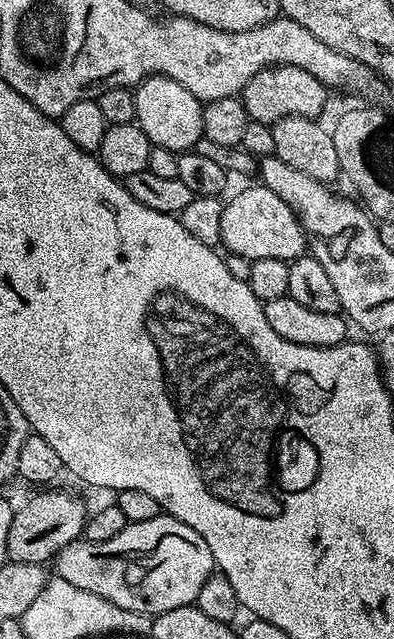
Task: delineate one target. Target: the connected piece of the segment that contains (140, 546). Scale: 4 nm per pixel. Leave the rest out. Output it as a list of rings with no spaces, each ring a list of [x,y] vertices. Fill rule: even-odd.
[[[164,514],[151,518],[151,522],[129,523],[107,542],[73,540],[57,551],[56,564],[56,575],[63,582],[150,618],[176,607],[196,605],[203,582],[215,572],[213,555],[200,534]]]

